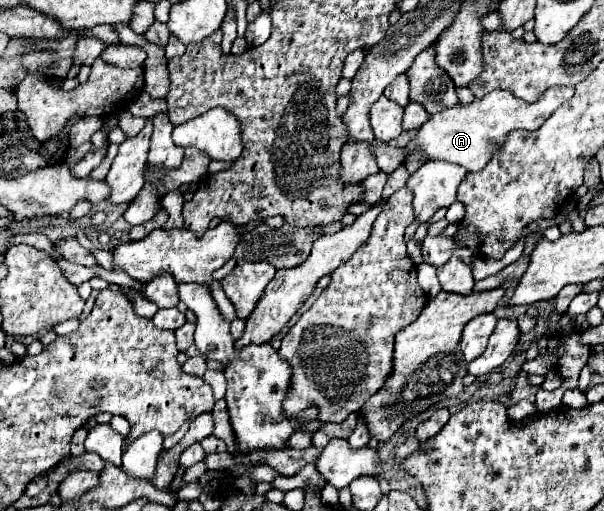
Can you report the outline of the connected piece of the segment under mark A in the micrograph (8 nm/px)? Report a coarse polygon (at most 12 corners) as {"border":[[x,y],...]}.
{"border":[[496,89],[432,115],[406,149],[480,171],[514,129],[536,131],[566,99]]}

